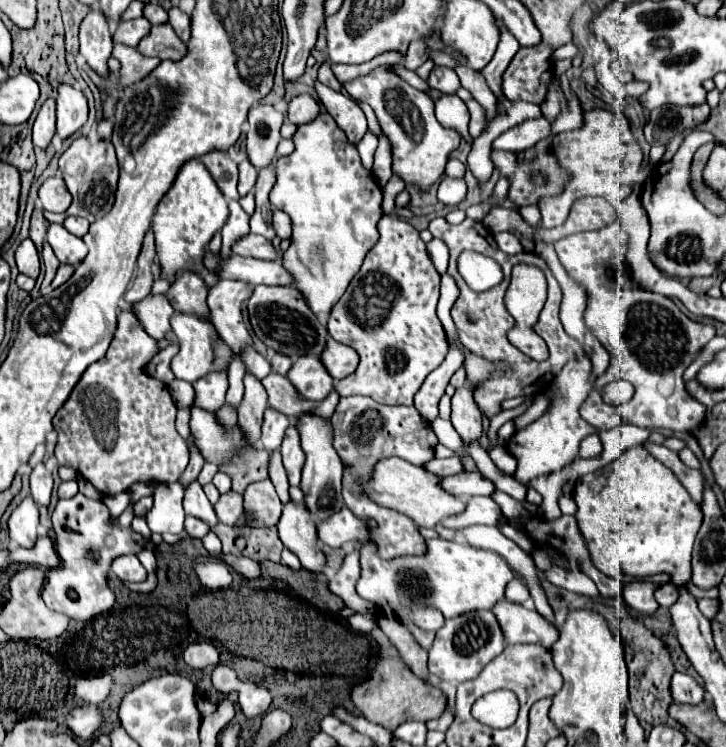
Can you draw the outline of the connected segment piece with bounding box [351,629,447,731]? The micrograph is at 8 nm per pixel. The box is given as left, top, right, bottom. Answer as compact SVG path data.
M381 629L371 631L371 637L379 643L379 661L373 667L373 675L367 681L359 683L351 693L355 707L363 713L363 717L367 717L369 721L379 723L391 731L397 729L405 721L423 721L425 723L429 719L441 717L441 713L447 707L447 695L439 687L419 679L403 663L399 651L395 649L395 645L389 641L389 637Z

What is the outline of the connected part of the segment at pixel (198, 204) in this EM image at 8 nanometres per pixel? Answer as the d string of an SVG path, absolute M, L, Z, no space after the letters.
M191 159L189 163L185 163L171 191L167 191L167 195L159 201L151 223L155 235L157 261L161 267L159 279L173 283L183 271L193 271L201 275L205 269L203 255L207 251L207 245L213 235L223 227L227 215L227 201L223 199L223 195L219 195L219 189L215 187L211 175L207 175L203 163L199 159Z

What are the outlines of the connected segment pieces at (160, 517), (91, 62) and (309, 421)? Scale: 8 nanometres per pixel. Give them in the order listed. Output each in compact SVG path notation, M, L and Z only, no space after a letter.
M161 483L153 493L153 507L147 513L147 525L153 533L175 533L183 531L183 487L179 483Z
M91 11L83 23L81 23L81 31L79 31L79 43L81 43L81 55L85 59L85 63L99 75L99 77L109 77L109 67L107 67L107 59L111 57L111 33L109 33L109 25L105 15L101 15L101 11Z
M303 413L297 419L297 431L301 435L301 449L307 455L307 461L301 471L301 489L305 493L305 505L315 515L315 519L327 519L329 515L337 513L345 503L341 497L341 473L343 463L333 449L333 435L331 423L315 413Z

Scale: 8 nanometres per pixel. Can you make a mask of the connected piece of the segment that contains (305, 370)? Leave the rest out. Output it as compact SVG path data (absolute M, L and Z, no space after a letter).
M311 355L299 357L293 363L287 377L305 399L313 399L313 401L325 399L333 389L333 379L323 367L319 357L311 357Z

